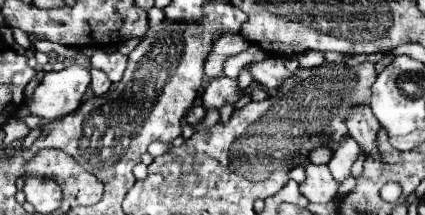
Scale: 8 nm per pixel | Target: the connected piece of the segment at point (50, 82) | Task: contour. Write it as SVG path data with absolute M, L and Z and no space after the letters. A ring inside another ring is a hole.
M78 64L66 66L56 72L46 72L34 94L26 98L24 108L28 108L30 114L46 120L62 118L66 114L72 114L80 106L88 84L88 70Z

